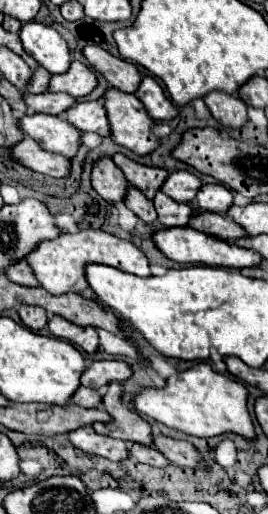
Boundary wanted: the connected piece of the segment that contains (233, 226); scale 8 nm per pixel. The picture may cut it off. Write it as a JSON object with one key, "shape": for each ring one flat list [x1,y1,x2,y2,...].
{"shape":[[202,209,190,217,188,225,198,231,204,231,212,237,220,237,224,241,234,241,234,239,246,235,246,231,238,223,234,223,230,217,212,213,212,211,202,211]]}

